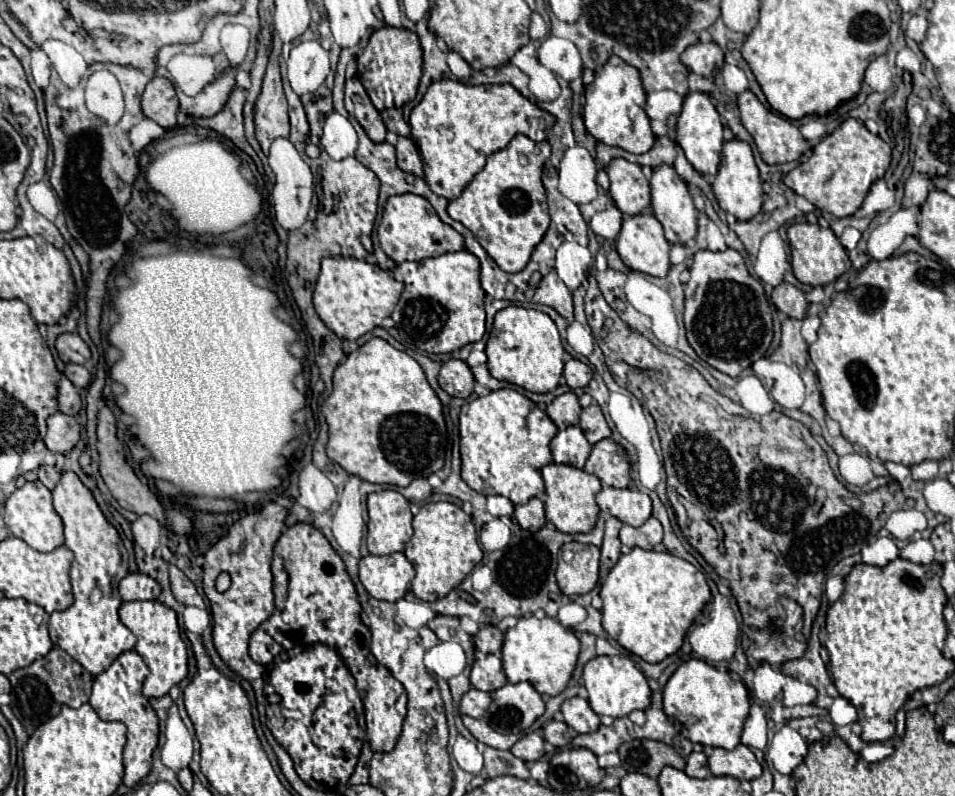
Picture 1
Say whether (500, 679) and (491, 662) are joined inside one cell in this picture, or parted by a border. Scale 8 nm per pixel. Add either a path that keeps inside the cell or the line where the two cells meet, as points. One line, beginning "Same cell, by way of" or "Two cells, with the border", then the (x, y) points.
Same cell, by way of (499, 679)

